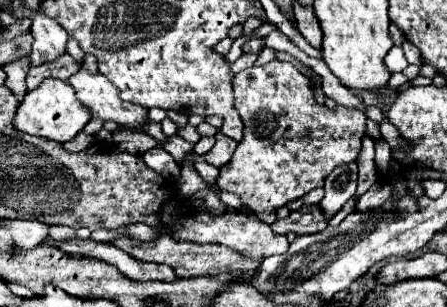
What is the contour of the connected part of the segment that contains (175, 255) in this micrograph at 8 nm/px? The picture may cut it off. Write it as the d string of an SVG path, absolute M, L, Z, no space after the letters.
M161 236L155 242L139 242L131 238L117 238L115 242L109 242L127 254L133 254L135 260L139 262L157 262L157 264L169 264L177 276L189 278L189 276L209 276L209 274L219 274L219 272L235 272L235 270L255 270L263 258L249 258L245 254L239 254L237 250L231 250L227 246L193 246L193 242L173 242L173 238Z

